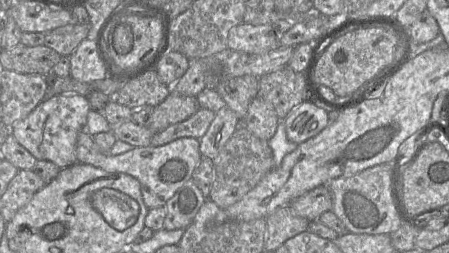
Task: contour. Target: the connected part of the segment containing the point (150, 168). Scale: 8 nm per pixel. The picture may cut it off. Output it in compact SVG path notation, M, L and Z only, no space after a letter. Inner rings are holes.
M83 130L76 143L76 160L109 173L124 173L138 180L143 201L147 208L165 206L166 202L180 189L192 175L200 161L199 140L195 138L176 139L163 146L133 147L131 150L110 155L101 152L90 136Z

